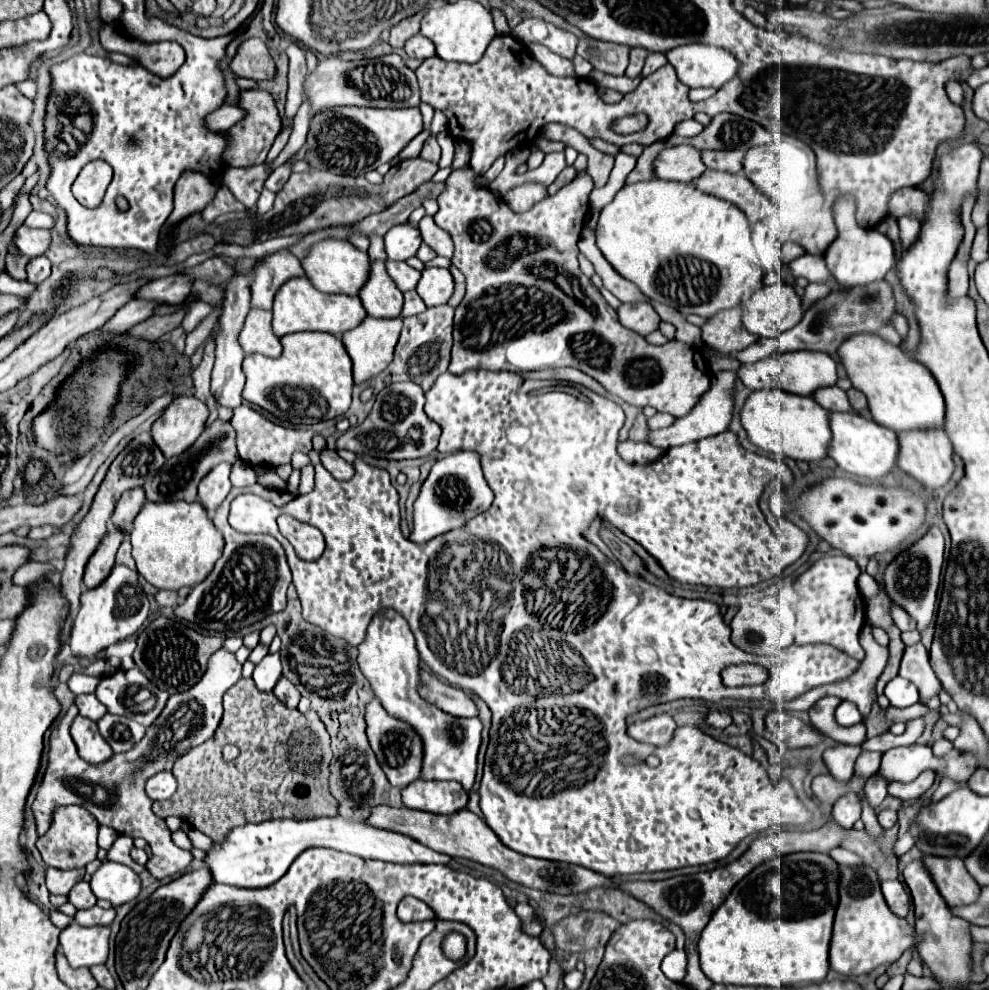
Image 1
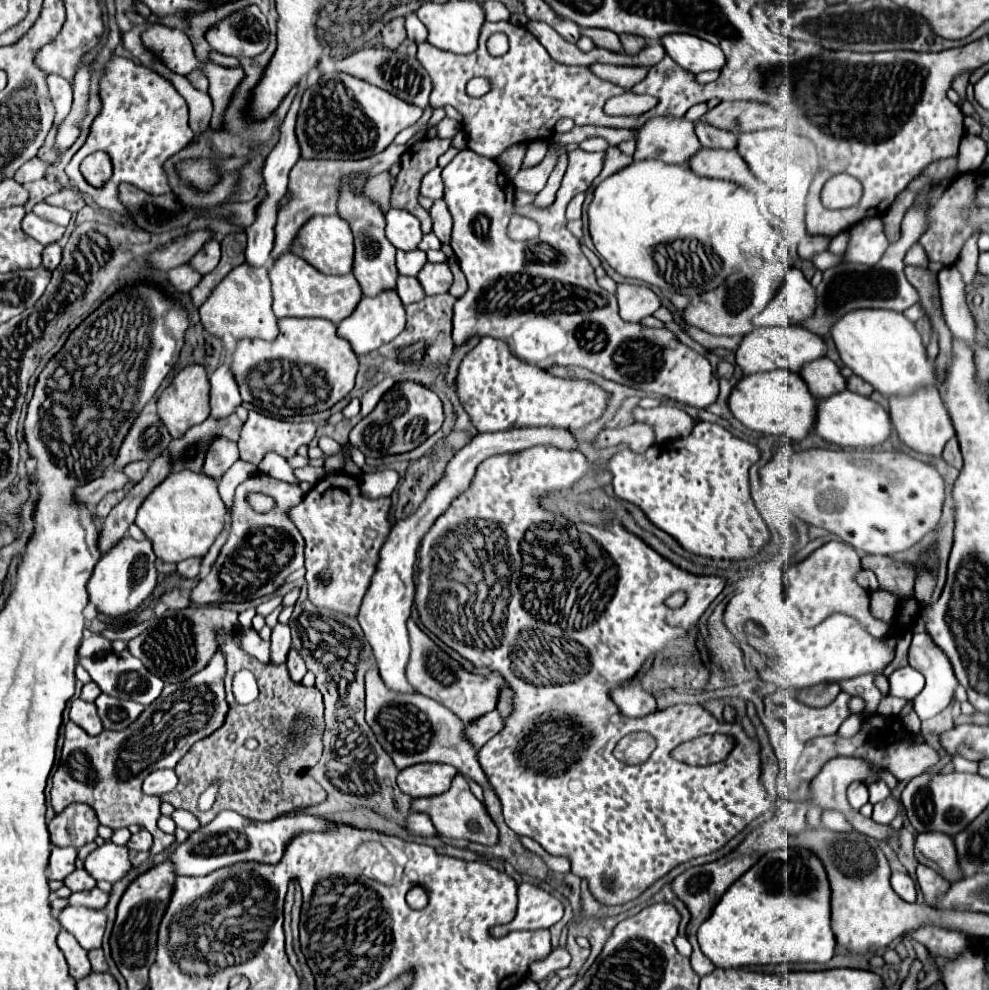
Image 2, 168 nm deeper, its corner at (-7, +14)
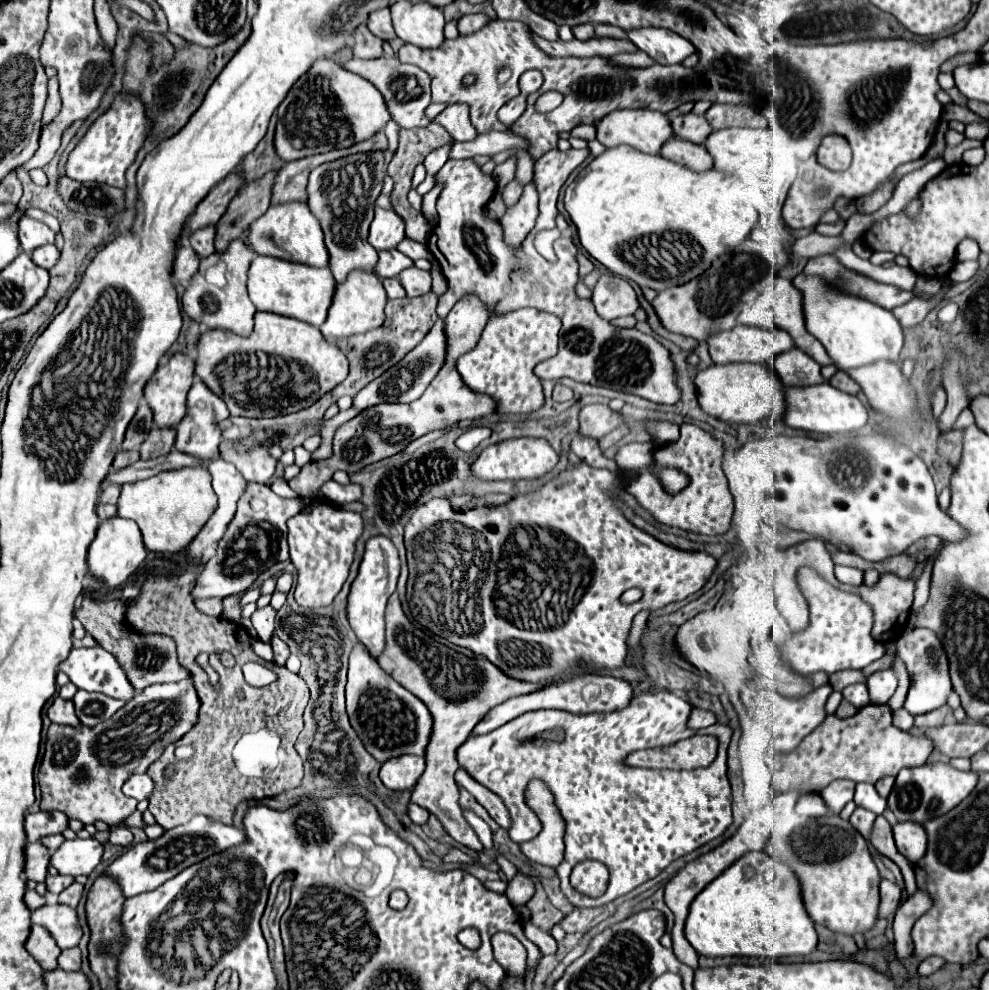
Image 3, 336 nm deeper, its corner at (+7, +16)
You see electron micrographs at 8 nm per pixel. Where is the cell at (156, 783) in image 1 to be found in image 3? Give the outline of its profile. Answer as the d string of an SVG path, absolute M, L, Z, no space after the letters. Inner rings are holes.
M134 774L128 782L124 782L122 792L134 800L148 800L154 790L154 782L148 774Z

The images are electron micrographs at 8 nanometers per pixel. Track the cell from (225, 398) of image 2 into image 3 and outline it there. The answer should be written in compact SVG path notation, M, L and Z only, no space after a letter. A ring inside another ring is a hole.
M194 380L194 386L188 392L188 410L186 416L178 424L178 438L176 438L176 448L180 452L198 456L202 460L212 460L212 456L218 452L220 446L220 428L218 422L228 418L228 408L224 400L220 400L214 392L210 392L200 380Z

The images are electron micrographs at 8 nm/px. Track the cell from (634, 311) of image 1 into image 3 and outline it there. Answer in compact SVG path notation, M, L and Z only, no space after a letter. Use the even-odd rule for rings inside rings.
M604 274L598 278L592 290L592 302L598 316L604 320L632 316L640 306L634 288L624 278L614 274Z

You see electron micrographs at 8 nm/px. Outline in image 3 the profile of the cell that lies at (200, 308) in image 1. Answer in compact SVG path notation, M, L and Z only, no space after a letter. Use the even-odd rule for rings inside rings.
M240 238L232 240L224 252L214 252L214 256L202 258L200 270L196 272L196 276L192 278L192 284L186 288L186 292L182 296L184 312L192 320L206 324L208 328L222 328L222 330L236 332L240 336L248 336L252 332L254 312L256 312L256 306L250 302L248 292L246 292L246 274L248 274L252 258L254 258L254 252ZM216 262L223 262L226 266L226 283L220 284L220 288L208 284L204 278L206 268L214 266Z

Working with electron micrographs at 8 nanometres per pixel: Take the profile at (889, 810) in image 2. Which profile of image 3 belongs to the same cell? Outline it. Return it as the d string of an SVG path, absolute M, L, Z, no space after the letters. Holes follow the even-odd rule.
M856 808L852 818L850 818L850 824L868 840L870 838L870 832L872 832L872 824L874 824L874 818L876 814L864 810L864 808Z

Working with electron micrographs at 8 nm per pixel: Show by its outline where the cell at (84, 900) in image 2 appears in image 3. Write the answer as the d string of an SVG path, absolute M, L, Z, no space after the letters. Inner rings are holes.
M74 882L74 884L70 884L70 886L58 896L58 900L60 900L60 904L66 904L66 906L70 906L70 908L76 908L78 902L80 902L80 898L82 898L82 892L84 892L84 886L78 884L78 882Z

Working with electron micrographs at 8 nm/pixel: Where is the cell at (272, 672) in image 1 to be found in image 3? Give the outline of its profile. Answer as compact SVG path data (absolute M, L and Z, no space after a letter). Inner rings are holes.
M272 606L258 608L252 614L252 626L256 628L258 638L262 642L270 642L270 638L272 638L272 632L274 632L274 616L276 616L276 610Z

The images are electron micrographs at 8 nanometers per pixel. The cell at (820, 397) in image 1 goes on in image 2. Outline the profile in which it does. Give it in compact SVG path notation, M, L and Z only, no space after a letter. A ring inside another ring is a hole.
M818 358L816 362L806 364L800 376L816 398L828 398L846 390L846 378L840 374L840 368L830 358Z

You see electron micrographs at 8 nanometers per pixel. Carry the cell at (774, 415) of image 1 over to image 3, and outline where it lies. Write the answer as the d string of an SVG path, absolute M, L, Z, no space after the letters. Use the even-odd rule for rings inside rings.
M712 364L706 370L698 372L694 384L700 408L724 422L756 424L768 418L768 414L772 414L774 420L780 420L780 416L784 414L782 384L778 376L764 364Z

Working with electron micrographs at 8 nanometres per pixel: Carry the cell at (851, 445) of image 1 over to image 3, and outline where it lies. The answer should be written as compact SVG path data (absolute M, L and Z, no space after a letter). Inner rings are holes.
M828 382L814 384L812 388L784 388L784 396L786 396L786 412L782 420L790 428L816 434L848 434L860 430L868 420L866 408L856 396L846 394L830 386Z

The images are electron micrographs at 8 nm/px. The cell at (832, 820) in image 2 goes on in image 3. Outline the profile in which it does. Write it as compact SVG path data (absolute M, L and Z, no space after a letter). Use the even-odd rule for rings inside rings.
M802 794L796 802L796 812L808 818L818 818L818 816L824 816L828 808L818 794Z

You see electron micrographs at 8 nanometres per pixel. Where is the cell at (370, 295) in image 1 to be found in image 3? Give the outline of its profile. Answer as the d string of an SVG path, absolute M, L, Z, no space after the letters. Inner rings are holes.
M358 152L352 156L344 156L342 160L320 164L310 172L308 188L306 188L308 208L320 220L320 226L324 232L324 244L330 254L330 270L332 270L332 276L336 278L336 282L344 282L348 272L352 272L356 268L372 272L378 262L378 252L368 244L368 228L374 218L374 202L382 190L384 176L386 176L384 152Z

